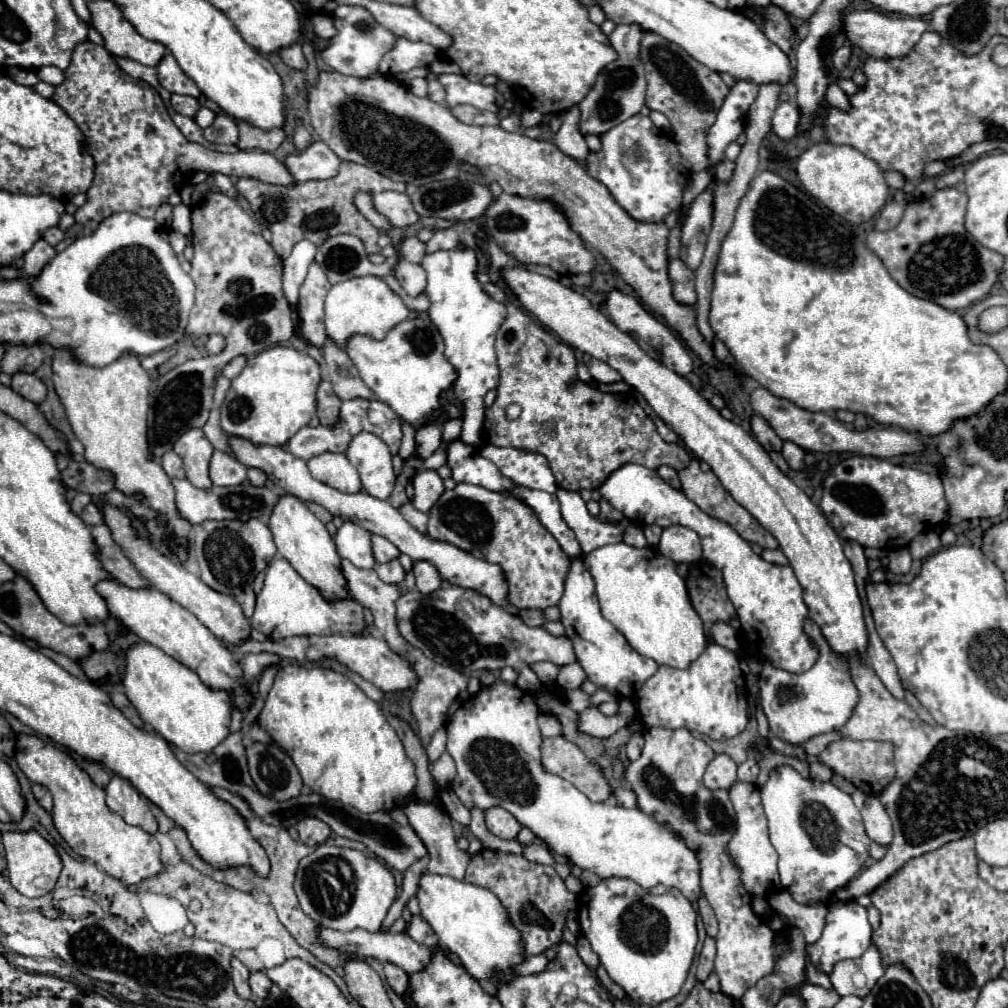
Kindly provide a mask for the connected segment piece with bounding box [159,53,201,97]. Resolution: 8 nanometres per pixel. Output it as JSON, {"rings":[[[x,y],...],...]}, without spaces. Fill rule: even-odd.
{"rings":[[[167,53],[161,63],[159,63],[159,83],[169,91],[169,93],[179,93],[179,95],[191,95],[191,97],[199,97],[201,91],[197,89],[197,85],[181,71],[181,67],[177,65],[175,57],[171,53]]]}

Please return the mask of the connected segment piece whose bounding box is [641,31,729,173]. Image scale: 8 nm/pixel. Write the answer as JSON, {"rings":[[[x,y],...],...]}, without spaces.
{"rings":[[[647,31],[641,41],[641,61],[647,73],[647,99],[645,105],[651,111],[661,111],[669,117],[675,143],[681,151],[683,165],[691,171],[703,171],[709,165],[707,157],[707,131],[715,123],[717,113],[729,93],[729,87],[723,83],[721,75],[707,69],[699,61],[695,61],[685,49],[675,43],[669,43],[657,33]]]}

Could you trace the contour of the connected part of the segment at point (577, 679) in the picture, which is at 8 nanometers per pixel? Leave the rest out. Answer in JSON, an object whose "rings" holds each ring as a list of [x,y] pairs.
{"rings":[[[575,661],[575,663],[563,665],[563,667],[559,669],[557,683],[559,683],[563,689],[579,689],[585,679],[587,679],[587,677],[585,677],[585,671],[583,671],[581,665]]]}

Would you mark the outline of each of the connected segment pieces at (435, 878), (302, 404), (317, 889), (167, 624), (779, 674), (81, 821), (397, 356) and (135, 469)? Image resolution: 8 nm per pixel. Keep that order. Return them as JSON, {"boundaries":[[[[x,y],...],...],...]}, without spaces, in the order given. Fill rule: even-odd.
{"boundaries":[[[[423,873],[419,879],[417,895],[421,917],[431,925],[441,945],[453,949],[457,957],[461,957],[463,967],[479,979],[483,989],[493,995],[493,989],[501,981],[513,977],[513,973],[501,973],[497,981],[485,981],[497,965],[509,965],[509,961],[517,961],[517,957],[525,957],[521,953],[521,933],[509,925],[509,917],[505,917],[505,909],[501,909],[501,901],[489,893],[489,889],[471,885],[467,881],[457,881],[447,875],[433,875]]],[[[271,347],[247,361],[247,367],[239,377],[231,381],[231,389],[221,405],[221,427],[227,435],[239,435],[255,445],[285,445],[301,427],[309,425],[317,409],[317,387],[321,383],[321,367],[307,353],[293,347]]],[[[323,843],[309,857],[301,859],[295,879],[295,893],[303,911],[321,927],[337,931],[379,931],[381,923],[397,897],[393,873],[377,859],[357,849]]],[[[103,579],[95,585],[97,593],[105,599],[109,615],[123,625],[127,631],[135,633],[139,639],[157,645],[165,653],[169,653],[173,659],[181,661],[185,667],[197,671],[201,681],[209,685],[211,689],[225,689],[233,693],[233,703],[239,709],[251,707],[251,697],[241,689],[241,667],[229,653],[229,649],[185,607],[181,607],[177,601],[169,599],[165,593],[145,587],[145,589],[131,589],[117,579]]],[[[805,619],[803,631],[819,651],[815,665],[809,671],[795,675],[795,673],[777,669],[771,663],[765,663],[759,675],[761,707],[769,719],[771,733],[791,745],[803,745],[815,735],[841,729],[853,715],[853,709],[859,701],[859,691],[851,679],[847,657],[835,651],[829,651],[829,645],[825,637],[821,635],[820,627],[817,627],[811,619]]],[[[19,735],[15,759],[31,783],[45,785],[51,791],[53,823],[59,835],[77,855],[91,859],[107,875],[127,885],[137,885],[139,881],[163,871],[157,839],[141,827],[127,825],[121,815],[113,813],[105,805],[105,791],[93,785],[91,777],[77,767],[73,757],[57,749],[47,739],[35,735]]],[[[405,319],[381,341],[367,335],[351,335],[345,343],[345,351],[357,367],[363,383],[375,393],[375,397],[415,427],[437,417],[443,405],[439,393],[451,389],[457,377],[453,365],[445,361],[441,335],[429,319]]],[[[53,349],[53,385],[65,407],[73,433],[85,445],[85,459],[115,475],[117,489],[125,495],[145,493],[143,505],[165,509],[173,517],[173,529],[189,537],[189,521],[177,517],[171,479],[153,457],[149,457],[147,415],[149,413],[149,373],[133,353],[123,353],[107,367],[95,369],[81,363],[69,349]]]]}

